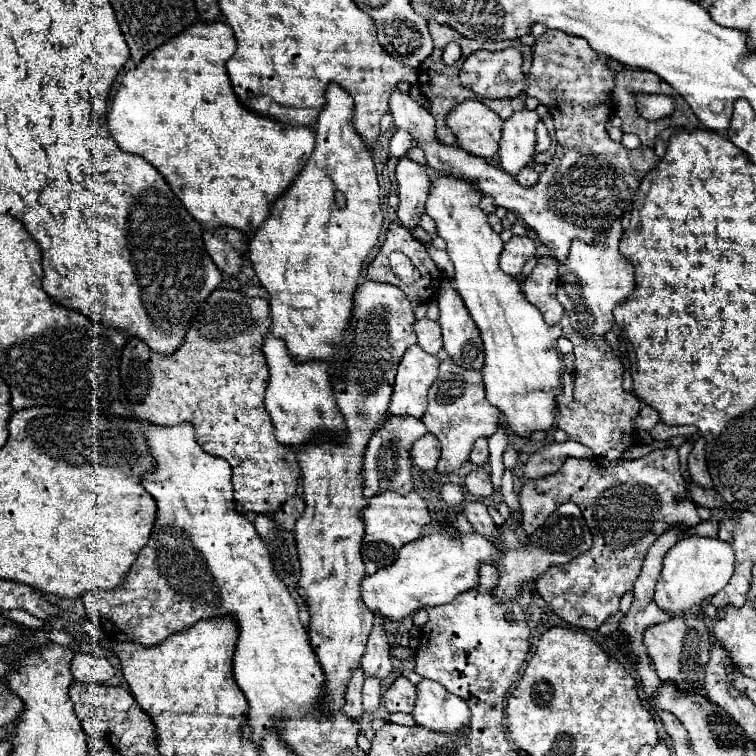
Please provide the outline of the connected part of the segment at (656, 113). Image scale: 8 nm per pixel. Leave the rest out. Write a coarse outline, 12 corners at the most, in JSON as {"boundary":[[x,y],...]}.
{"boundary":[[642,96],[638,108],[656,121],[674,110],[668,96]]}

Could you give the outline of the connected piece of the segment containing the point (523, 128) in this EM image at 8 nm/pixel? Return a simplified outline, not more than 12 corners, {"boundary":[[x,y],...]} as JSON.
{"boundary":[[514,112],[498,156],[516,176],[534,156],[536,112]]}

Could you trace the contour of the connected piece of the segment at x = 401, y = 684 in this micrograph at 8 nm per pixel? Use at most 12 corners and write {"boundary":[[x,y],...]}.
{"boundary":[[404,676],[384,692],[388,712],[412,712],[416,686]]}

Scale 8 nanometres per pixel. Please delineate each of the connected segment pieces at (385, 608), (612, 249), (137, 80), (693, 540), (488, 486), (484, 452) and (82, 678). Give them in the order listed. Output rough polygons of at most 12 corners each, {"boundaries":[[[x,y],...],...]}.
{"boundaries":[[[574,502],[530,536],[498,526],[422,536],[362,580],[372,612],[402,620],[478,588],[496,602],[592,546]],[[616,220],[594,244],[574,240],[558,302],[572,328],[604,338],[634,292]],[[226,22],[126,70],[108,130],[204,228],[256,232],[314,150],[242,106]],[[680,538],[664,556],[654,600],[684,614],[722,590],[734,548]],[[474,470],[466,476],[466,488],[476,498],[490,496],[490,474]],[[478,438],[470,462],[484,464],[488,460],[488,438]],[[76,654],[74,680],[104,684],[114,676],[106,658]]]}

